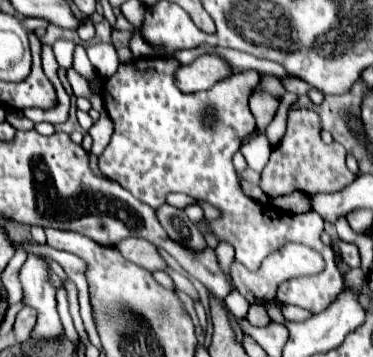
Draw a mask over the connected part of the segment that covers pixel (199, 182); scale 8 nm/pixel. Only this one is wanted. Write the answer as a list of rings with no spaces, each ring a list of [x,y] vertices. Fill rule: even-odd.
[[[146,56],[120,64],[116,74],[104,80],[102,100],[114,122],[114,134],[98,158],[100,172],[152,208],[160,208],[170,192],[204,198],[220,210],[216,220],[204,218],[208,232],[220,242],[232,244],[236,260],[248,270],[258,270],[268,254],[288,242],[314,248],[322,254],[326,268],[320,274],[290,278],[278,284],[276,300],[280,304],[296,304],[310,310],[316,310],[316,300],[334,300],[342,290],[342,274],[334,264],[332,248],[320,240],[320,234],[324,232],[322,216],[314,210],[292,214],[248,198],[242,192],[240,178],[232,166],[234,152],[238,152],[242,142],[256,132],[256,122],[248,108],[248,96],[256,88],[260,74],[256,70],[234,72],[234,76],[218,80],[214,90],[184,94],[178,92],[178,86],[174,84],[174,68],[180,68],[180,62],[174,58]],[[206,104],[216,108],[216,124],[212,128],[206,128],[200,120]],[[132,116],[136,116],[136,124],[132,124]]]

